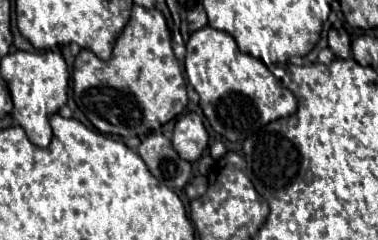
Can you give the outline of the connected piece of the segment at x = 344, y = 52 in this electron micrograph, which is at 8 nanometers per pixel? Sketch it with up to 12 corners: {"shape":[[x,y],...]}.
{"shape":[[329,31],[329,47],[339,59],[351,57],[345,31]]}

